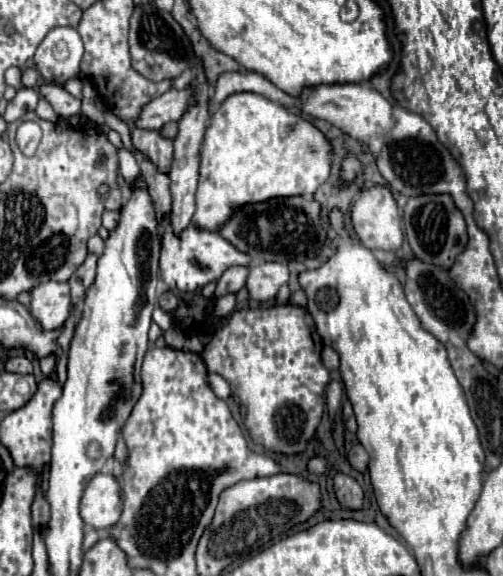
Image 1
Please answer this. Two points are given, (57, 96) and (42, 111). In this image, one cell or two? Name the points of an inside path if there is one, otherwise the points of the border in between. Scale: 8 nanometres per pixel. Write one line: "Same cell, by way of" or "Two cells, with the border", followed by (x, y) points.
Two cells, with the border (40, 96), (45, 97), (45, 99), (47, 99), (47, 101), (51, 103), (53, 109), (55, 109), (55, 111), (57, 112), (59, 119)

